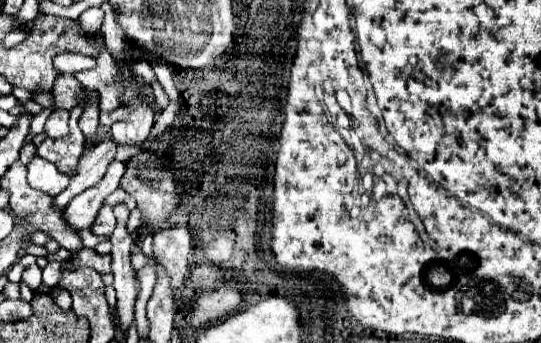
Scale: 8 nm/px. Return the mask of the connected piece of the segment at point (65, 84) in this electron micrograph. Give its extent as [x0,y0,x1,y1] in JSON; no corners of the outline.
[51,75,85,111]

